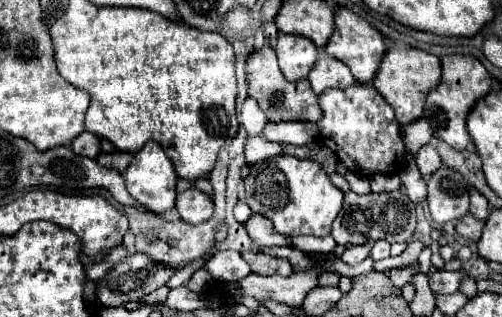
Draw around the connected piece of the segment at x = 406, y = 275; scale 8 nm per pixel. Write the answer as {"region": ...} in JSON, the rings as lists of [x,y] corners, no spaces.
{"region":[[[414,263],[412,267],[408,267],[408,269],[392,269],[390,271],[390,279],[392,279],[392,283],[396,285],[396,287],[404,287],[406,283],[410,283],[412,281],[412,275],[418,271],[418,263]]]}

